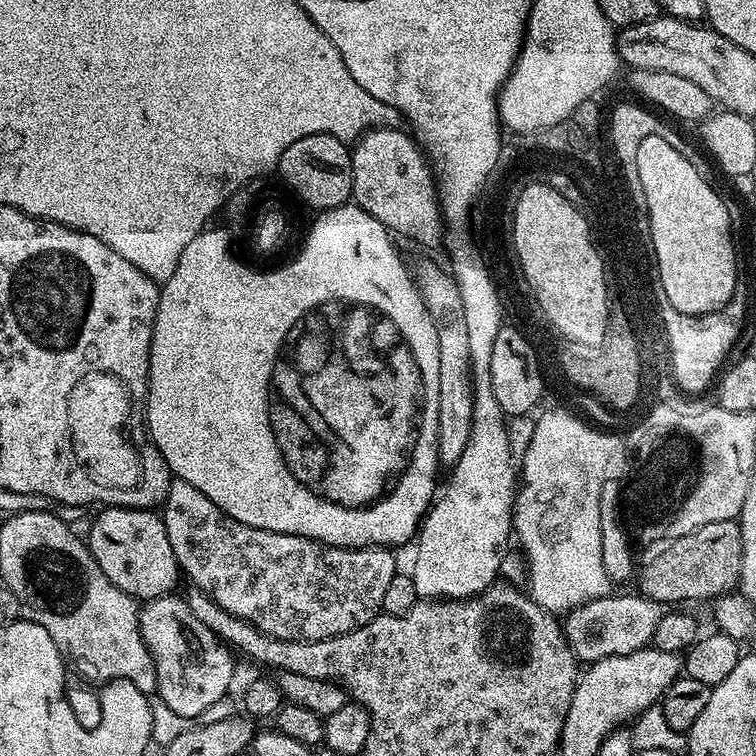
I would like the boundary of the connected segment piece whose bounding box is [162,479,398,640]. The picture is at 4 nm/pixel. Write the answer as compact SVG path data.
M173 479L162 505L162 519L166 526L166 538L170 538L170 547L174 549L174 558L178 567L180 567L181 573L185 577L189 576L195 587L200 588L210 598L214 598L214 602L218 602L218 606L222 606L222 610L250 622L255 628L262 630L268 636L282 638L283 640L325 640L331 636L341 636L354 631L356 628L366 626L374 617L381 615L382 598L386 595L386 589L388 589L390 581L396 577L398 571L395 556L397 553L390 548L339 548L329 544L319 544L317 540L311 540L310 538L291 536L290 534L271 532L270 530L258 530L246 526L242 522L224 515L221 508L214 506L214 502L210 502L210 498L206 498L206 494L194 490L194 486L190 486L190 482L185 480Z

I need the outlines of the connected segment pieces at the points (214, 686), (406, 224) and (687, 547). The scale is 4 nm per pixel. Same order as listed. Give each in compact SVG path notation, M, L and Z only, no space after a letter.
M169 594L153 600L143 601L140 609L140 629L142 638L154 658L156 671L156 692L182 718L190 722L203 717L214 702L225 699L232 688L232 679L236 676L234 655L223 640L213 632L190 610L183 595Z
M374 128L355 141L351 153L351 199L357 206L378 218L389 233L405 236L424 248L434 247L440 235L445 235L446 225L440 214L433 165L415 139L400 128Z
M723 520L722 522L710 522L702 526L697 532L691 532L685 536L678 536L675 540L667 541L664 548L644 569L639 569L639 591L657 600L665 606L688 606L691 600L715 601L717 596L729 595L739 585L740 571L742 570L742 534L740 525L736 520Z

